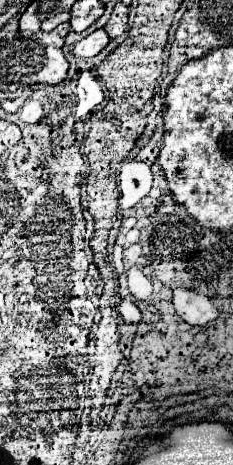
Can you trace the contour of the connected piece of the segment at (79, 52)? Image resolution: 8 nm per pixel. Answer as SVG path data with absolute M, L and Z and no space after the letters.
M97 29L85 39L81 39L79 43L75 43L71 53L77 57L95 57L105 49L107 43L109 43L109 35L105 33L105 29Z

